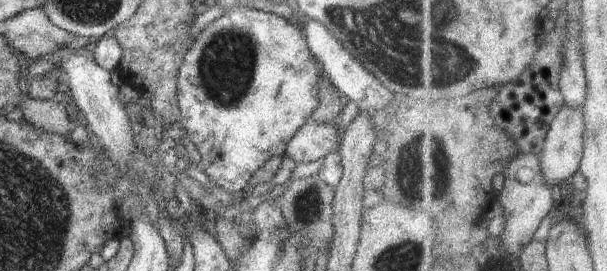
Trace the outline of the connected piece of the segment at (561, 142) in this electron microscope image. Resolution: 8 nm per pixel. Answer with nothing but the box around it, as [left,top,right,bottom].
[541,105,587,184]

